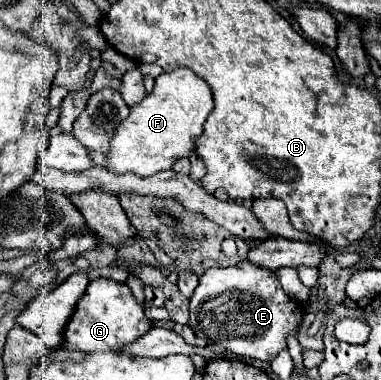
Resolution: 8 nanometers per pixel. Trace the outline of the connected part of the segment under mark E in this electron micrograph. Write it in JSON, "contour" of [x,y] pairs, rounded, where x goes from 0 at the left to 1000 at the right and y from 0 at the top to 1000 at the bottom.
{"contour":[[[635,687],[614,703],[556,703],[525,729],[525,750],[514,755],[499,787],[499,861],[514,876],[520,908],[567,908],[614,934],[677,945],[709,955],[735,924],[756,918],[756,882],[787,861],[798,813],[793,797],[756,782],[740,766],[740,750],[719,713],[661,697],[656,687]]]}

